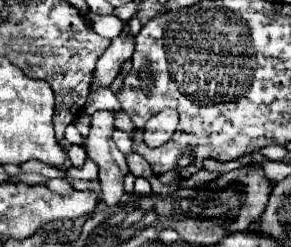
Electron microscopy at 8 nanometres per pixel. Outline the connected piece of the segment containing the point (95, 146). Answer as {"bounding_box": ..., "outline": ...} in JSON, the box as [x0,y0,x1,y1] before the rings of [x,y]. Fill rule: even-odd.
{"bounding_box":[86,111,128,207],"outline":[[[96,111],[92,115],[90,135],[86,139],[86,151],[92,161],[100,167],[100,185],[102,201],[108,207],[114,207],[124,195],[124,177],[128,175],[128,165],[124,155],[118,151],[114,139],[114,113]]]}

